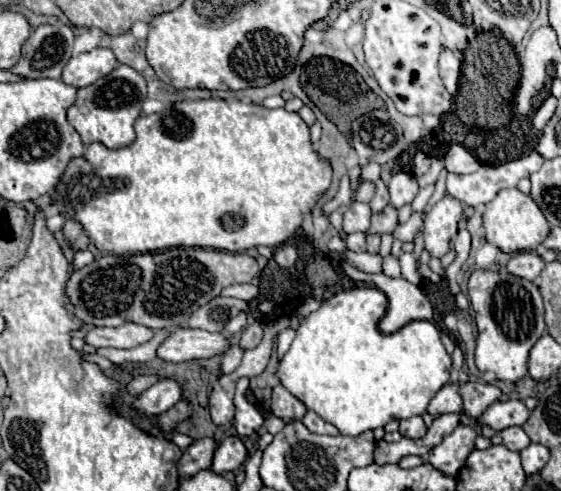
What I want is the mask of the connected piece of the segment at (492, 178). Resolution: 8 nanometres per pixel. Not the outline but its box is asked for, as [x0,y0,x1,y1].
[447,152,543,208]

